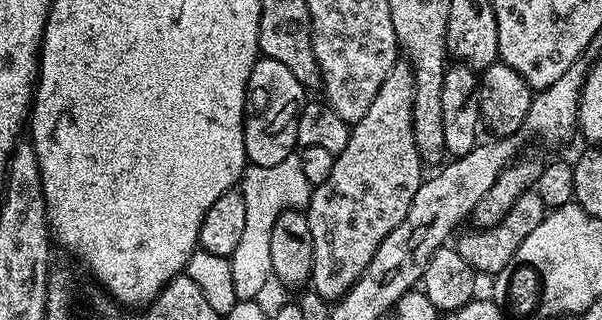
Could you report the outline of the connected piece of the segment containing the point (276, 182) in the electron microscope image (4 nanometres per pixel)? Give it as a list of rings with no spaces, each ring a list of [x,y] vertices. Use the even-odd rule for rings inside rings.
[[[297,154],[290,155],[276,166],[250,164],[242,173],[240,191],[244,198],[244,234],[236,250],[229,256],[232,268],[233,287],[238,301],[257,301],[266,283],[274,275],[272,266],[272,226],[276,218],[290,208],[305,209],[310,202],[312,186],[304,178]]]

